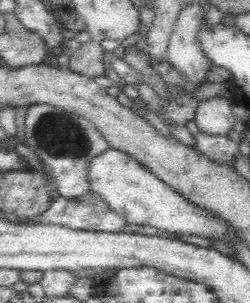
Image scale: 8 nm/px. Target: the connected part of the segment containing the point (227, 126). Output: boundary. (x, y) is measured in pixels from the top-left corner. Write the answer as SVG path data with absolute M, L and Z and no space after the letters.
M214 96L198 103L194 120L204 134L227 136L234 126L234 115L228 99Z

